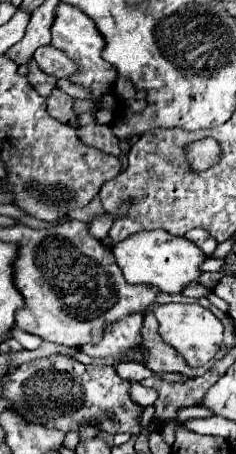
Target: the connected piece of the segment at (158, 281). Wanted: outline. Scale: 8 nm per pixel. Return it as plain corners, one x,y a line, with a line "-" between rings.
142,231
136,233
122,243
112,247
112,253
124,273
124,279
128,283
146,283
156,287
164,293
182,293
184,287
188,287
192,281
198,281
204,273
200,265
206,261
206,255
186,237
168,235
168,231

